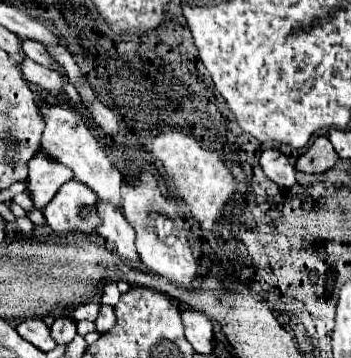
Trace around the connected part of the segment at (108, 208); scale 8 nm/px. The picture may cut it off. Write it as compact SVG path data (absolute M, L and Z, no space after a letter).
M97 199L95 205L97 205L99 219L101 219L101 225L95 227L95 233L107 241L113 241L115 249L121 257L127 257L127 261L137 263L139 253L135 253L135 231L125 221L119 207L115 203L103 201L103 199Z

